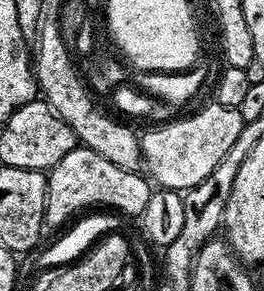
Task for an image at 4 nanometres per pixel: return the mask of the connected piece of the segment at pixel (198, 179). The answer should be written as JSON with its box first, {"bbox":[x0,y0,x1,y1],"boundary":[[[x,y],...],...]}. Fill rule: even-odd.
{"bbox":[140,103,245,191],"boundary":[[[210,103],[206,109],[201,109],[190,117],[181,117],[178,121],[157,125],[154,129],[140,134],[144,172],[151,178],[154,186],[178,191],[193,189],[207,179],[215,171],[215,167],[219,167],[244,126],[245,121],[241,117],[240,109],[223,107],[216,103]]]}

